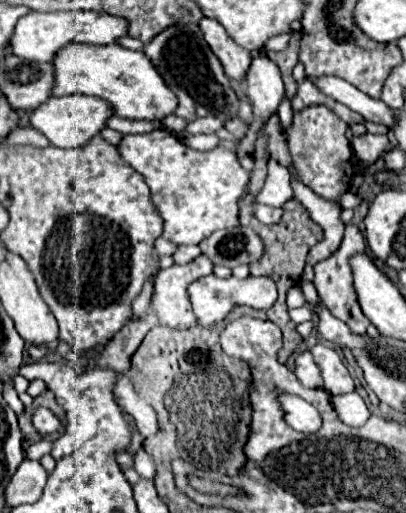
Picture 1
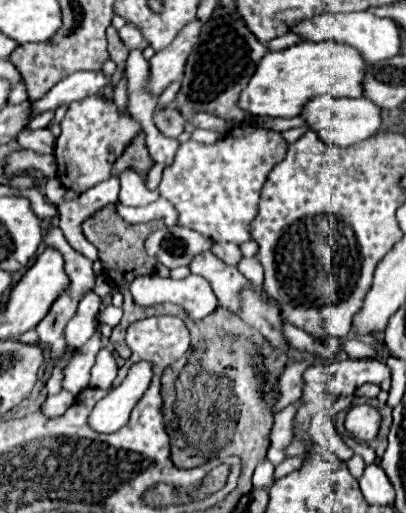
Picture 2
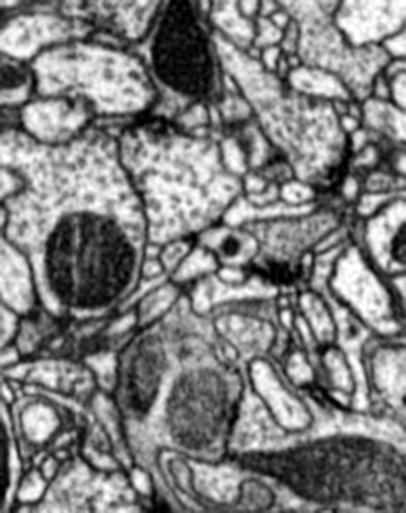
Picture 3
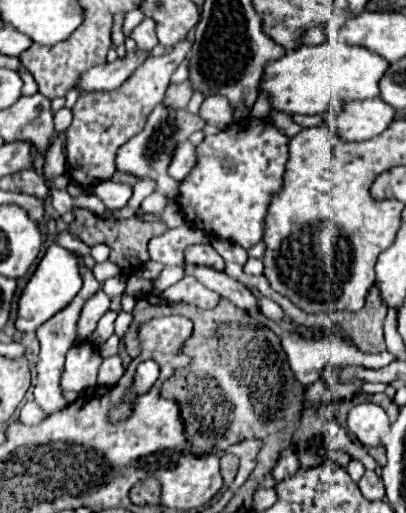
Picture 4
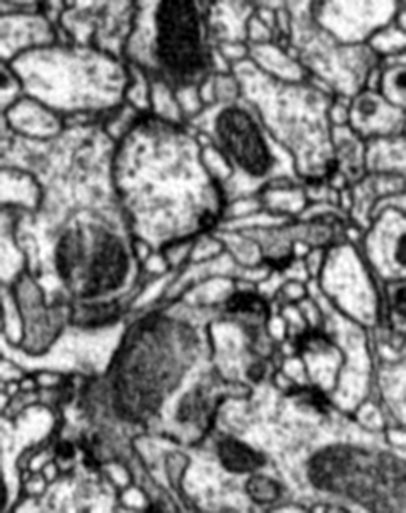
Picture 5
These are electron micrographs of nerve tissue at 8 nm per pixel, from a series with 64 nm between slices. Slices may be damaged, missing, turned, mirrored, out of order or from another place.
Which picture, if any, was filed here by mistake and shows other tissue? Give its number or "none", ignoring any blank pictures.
none

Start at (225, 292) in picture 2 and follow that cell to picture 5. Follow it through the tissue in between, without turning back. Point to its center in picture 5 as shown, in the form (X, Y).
(204, 247)

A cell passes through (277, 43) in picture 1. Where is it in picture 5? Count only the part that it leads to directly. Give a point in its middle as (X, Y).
(257, 32)

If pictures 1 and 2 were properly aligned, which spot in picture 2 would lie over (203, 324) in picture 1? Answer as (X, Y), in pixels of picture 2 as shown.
(202, 324)

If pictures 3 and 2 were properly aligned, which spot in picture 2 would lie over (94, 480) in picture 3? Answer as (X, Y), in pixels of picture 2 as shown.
(311, 480)

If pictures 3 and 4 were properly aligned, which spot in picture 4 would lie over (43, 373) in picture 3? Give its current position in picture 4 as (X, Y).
(362, 373)

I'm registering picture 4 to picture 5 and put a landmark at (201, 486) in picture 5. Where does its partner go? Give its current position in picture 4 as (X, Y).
(204, 486)

